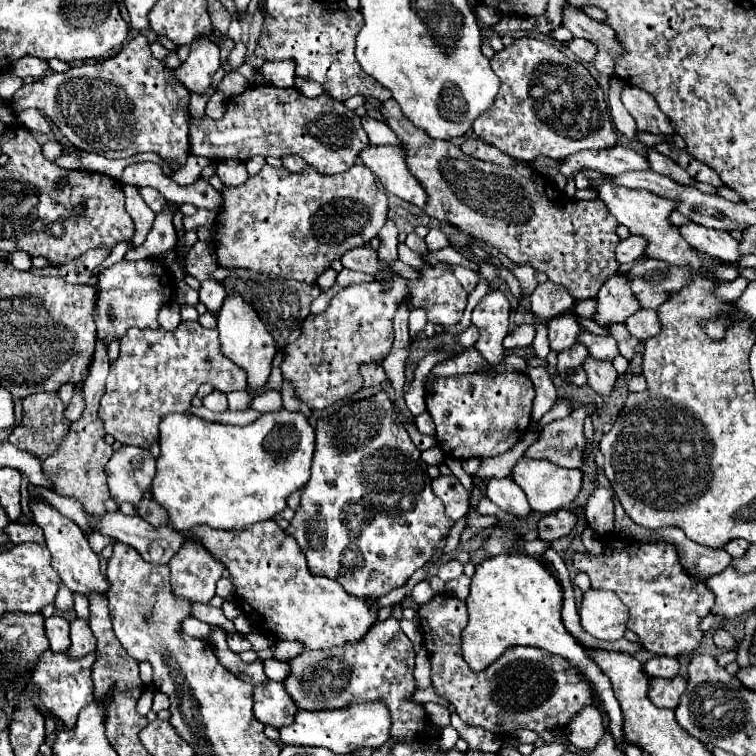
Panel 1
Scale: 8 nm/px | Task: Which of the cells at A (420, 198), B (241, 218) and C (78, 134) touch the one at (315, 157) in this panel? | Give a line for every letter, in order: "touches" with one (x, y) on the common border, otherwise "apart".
A: touches (361, 151)
B: touches (331, 174)
C: touches (187, 135)

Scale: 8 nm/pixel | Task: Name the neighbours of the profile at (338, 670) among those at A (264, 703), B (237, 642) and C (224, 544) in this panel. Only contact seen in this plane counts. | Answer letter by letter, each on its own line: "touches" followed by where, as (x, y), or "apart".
A: touches (290, 695)
B: apart
C: touches (339, 646)

